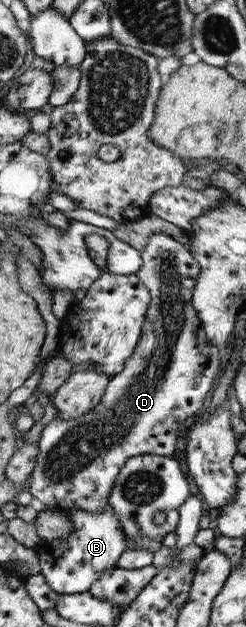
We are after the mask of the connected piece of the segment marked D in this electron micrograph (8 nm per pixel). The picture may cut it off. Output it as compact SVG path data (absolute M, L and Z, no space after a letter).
M156 232L148 238L141 255L144 263L137 275L150 289L153 299L138 347L135 348L134 355L126 361L123 371L111 377L110 385L98 407L77 419L55 418L42 430L38 438L39 452L30 477L29 489L39 507L64 515L72 508L83 508L91 513L102 512L127 460L139 455L173 454L179 442L177 434L183 432L181 424L197 414L197 410L201 410L203 400L211 390L213 378L216 378L215 374L219 370L219 348L206 341L206 331L193 305L193 292L201 272L198 260L194 259L186 245L163 232Z

